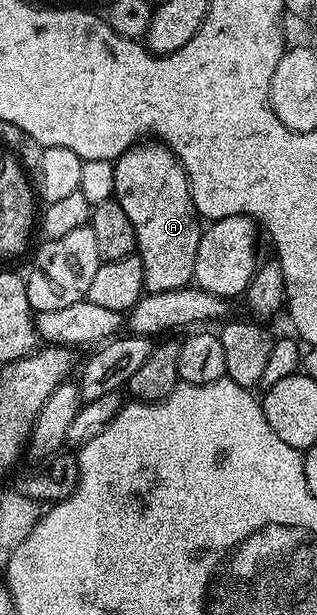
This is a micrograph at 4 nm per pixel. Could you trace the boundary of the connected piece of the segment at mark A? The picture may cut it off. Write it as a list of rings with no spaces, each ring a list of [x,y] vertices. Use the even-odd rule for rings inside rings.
[[[136,144],[114,161],[113,198],[129,216],[129,224],[133,224],[143,265],[143,288],[148,294],[173,292],[173,288],[192,285],[201,233],[201,219],[187,188],[187,173],[168,146],[154,145]]]

